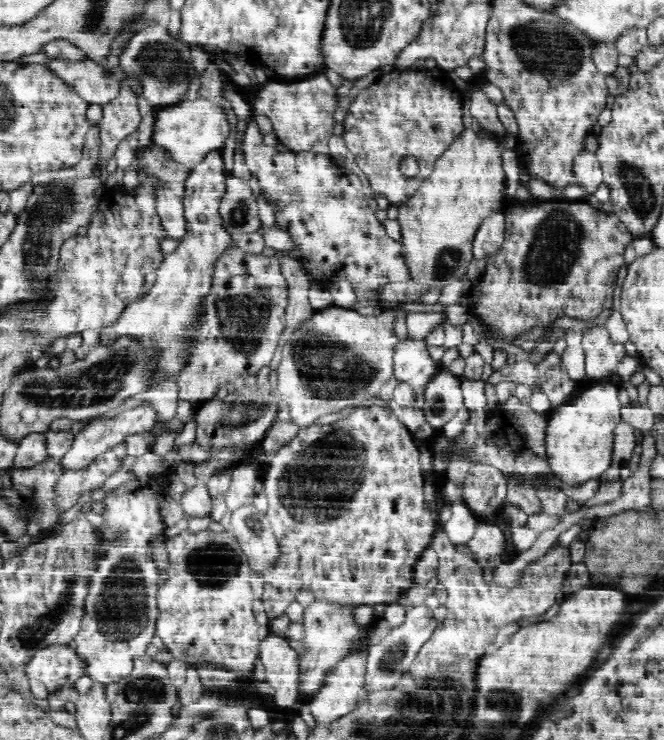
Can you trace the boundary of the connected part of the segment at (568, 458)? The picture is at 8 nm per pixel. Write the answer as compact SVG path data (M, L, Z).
M610 378L592 380L587 387L577 388L565 403L553 408L546 432L546 455L552 467L568 482L599 480L614 466L616 426L622 422L624 408L620 400L621 388Z

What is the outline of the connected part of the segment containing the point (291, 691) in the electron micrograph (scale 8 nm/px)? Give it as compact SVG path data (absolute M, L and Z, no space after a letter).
M271 634L264 640L261 640L259 659L265 666L265 680L264 682L269 686L272 696L272 702L278 704L278 706L284 708L284 711L292 713L295 709L302 707L301 696L299 694L300 682L302 682L302 658L298 654L298 650L292 647L292 643L288 641L288 638Z

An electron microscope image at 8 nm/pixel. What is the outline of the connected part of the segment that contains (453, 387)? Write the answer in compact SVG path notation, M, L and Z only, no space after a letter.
M441 367L426 388L425 402L421 408L426 421L439 432L440 427L463 407L463 402L462 377Z

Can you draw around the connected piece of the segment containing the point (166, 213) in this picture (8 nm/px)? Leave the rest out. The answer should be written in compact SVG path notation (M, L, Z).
M168 185L164 190L160 190L159 203L156 206L168 236L178 242L184 240L187 235L188 217L186 217L184 200L186 200L186 186L182 186L182 196L178 196Z

